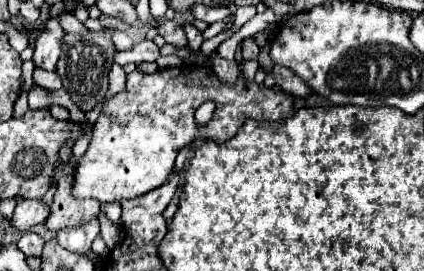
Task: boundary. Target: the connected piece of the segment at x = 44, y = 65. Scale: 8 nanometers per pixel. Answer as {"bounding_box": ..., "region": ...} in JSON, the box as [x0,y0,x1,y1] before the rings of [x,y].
{"bounding_box":[34,19,64,71],"region":[[[48,19],[46,31],[34,41],[34,67],[54,71],[58,57],[60,57],[60,41],[64,37],[64,31],[58,23],[58,19]]]}

